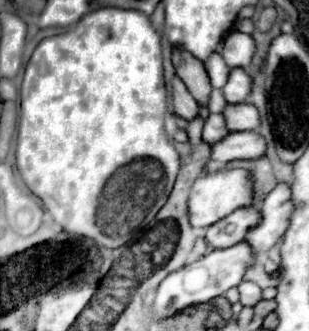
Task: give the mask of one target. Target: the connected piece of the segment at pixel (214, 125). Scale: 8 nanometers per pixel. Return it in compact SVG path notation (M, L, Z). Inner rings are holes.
M209 113L207 119L205 119L205 127L203 127L203 141L213 145L217 139L221 139L221 135L227 135L227 127L225 127L225 121L221 119L221 115L215 115L215 113Z

